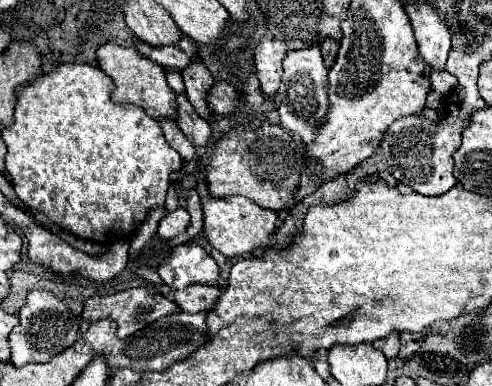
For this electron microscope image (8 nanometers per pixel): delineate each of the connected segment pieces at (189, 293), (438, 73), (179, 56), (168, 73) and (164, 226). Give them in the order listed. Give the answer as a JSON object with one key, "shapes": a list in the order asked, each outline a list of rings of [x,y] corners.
{"shapes":[[[[193,283],[187,289],[175,291],[175,303],[181,307],[183,313],[209,311],[215,305],[219,295],[221,295],[219,287],[207,287],[201,283]]],[[[431,69],[431,89],[437,93],[449,93],[455,87],[455,77],[445,69]]],[[[183,35],[171,47],[153,47],[141,39],[135,39],[135,47],[143,57],[147,57],[163,67],[169,65],[173,69],[185,69],[197,57],[197,47],[187,35]]],[[[165,69],[165,77],[167,77],[167,83],[169,83],[169,87],[171,87],[175,93],[181,93],[181,95],[185,95],[185,85],[183,85],[183,79],[181,79],[181,73],[179,73],[179,71]]],[[[179,207],[173,213],[169,213],[165,219],[161,219],[161,227],[157,229],[157,235],[161,235],[163,241],[169,241],[169,239],[177,237],[179,233],[183,233],[187,229],[187,225],[189,225],[189,213]]]]}

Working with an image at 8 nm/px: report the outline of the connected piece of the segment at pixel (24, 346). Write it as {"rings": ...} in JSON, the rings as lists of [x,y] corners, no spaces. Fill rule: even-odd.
{"rings":[[[33,289],[27,293],[25,305],[19,311],[19,325],[9,333],[11,345],[11,363],[15,367],[23,367],[29,363],[47,363],[53,355],[71,347],[77,339],[79,319],[71,313],[71,309],[51,291]]]}

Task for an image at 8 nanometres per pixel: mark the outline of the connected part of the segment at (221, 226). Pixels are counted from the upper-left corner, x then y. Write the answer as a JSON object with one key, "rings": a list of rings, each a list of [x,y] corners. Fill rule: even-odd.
{"rings":[[[233,195],[225,199],[203,197],[203,231],[213,249],[223,253],[225,257],[249,257],[253,251],[259,251],[269,245],[269,235],[277,229],[277,213],[269,209],[261,209],[253,201],[245,197]]]}

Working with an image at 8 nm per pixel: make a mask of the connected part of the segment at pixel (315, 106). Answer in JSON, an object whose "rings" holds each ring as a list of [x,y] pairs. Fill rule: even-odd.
{"rings":[[[309,47],[301,51],[287,51],[283,59],[283,77],[279,95],[279,117],[285,129],[291,129],[301,137],[303,143],[311,143],[315,139],[315,131],[319,121],[327,115],[327,67],[323,65],[323,57],[319,47]]]}

